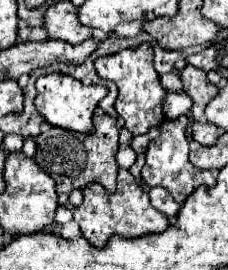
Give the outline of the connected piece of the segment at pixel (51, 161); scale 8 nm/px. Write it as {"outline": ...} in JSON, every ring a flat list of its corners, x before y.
{"outline":[[97,112,93,118,95,132,83,136,79,132,53,128,47,122,41,126,41,134,37,138,37,152,35,162,57,182,59,204,69,202,71,190,83,190,91,182,99,182,107,192,115,192,115,178,117,178,117,162,115,154,119,148,119,130,115,126,115,118]]}

